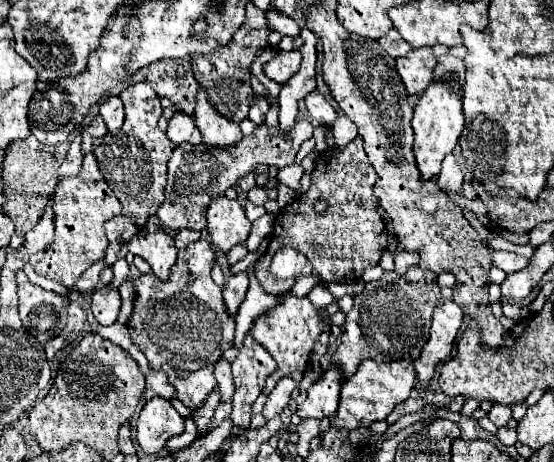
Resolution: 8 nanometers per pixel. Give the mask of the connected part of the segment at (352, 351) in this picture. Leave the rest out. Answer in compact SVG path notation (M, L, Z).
M411 266L405 274L385 272L379 280L367 284L365 290L359 296L355 296L355 304L345 318L341 344L333 356L333 362L339 362L345 372L345 378L349 378L349 376L353 376L353 372L357 372L357 366L365 358L373 358L373 360L381 360L381 362L383 360L403 360L403 358L415 360L421 354L421 348L425 346L425 342L429 338L431 314L439 300L441 300L441 288L437 286L435 272L425 270L421 266Z

